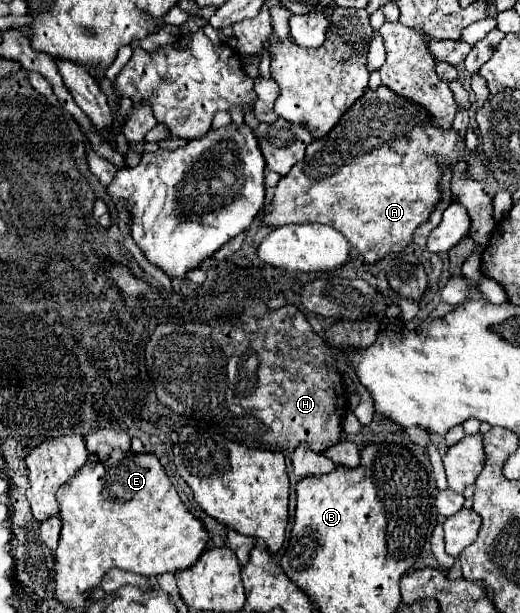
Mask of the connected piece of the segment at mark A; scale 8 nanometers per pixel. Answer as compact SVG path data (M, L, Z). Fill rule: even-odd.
M377 87L377 89L365 89L365 95L359 97L355 101L355 105L351 105L345 115L339 119L339 123L333 127L333 131L329 131L325 137L313 141L307 151L305 151L305 159L299 161L285 177L281 177L281 181L277 183L275 187L275 197L269 205L269 209L265 207L265 217L263 221L269 225L269 227L279 227L279 225L289 225L289 223L323 223L323 225L329 225L333 229L337 229L339 233L345 235L345 239L349 241L351 247L355 247L363 257L365 261L369 263L375 263L379 259L383 259L387 253L397 253L397 251L403 251L411 241L413 241L413 233L419 225L423 225L431 211L437 207L439 199L441 199L441 187L439 187L439 179L443 177L443 171L445 169L451 169L459 163L459 161L465 161L467 163L467 171L465 171L465 177L473 179L473 181L483 181L487 177L487 165L483 161L483 157L479 155L479 151L471 151L467 149L463 137L455 131L455 129L441 129L439 125L433 123L433 119L427 115L427 109L419 107L417 103L411 103L409 99L403 99L401 95L395 95L395 91L391 91L389 87Z

